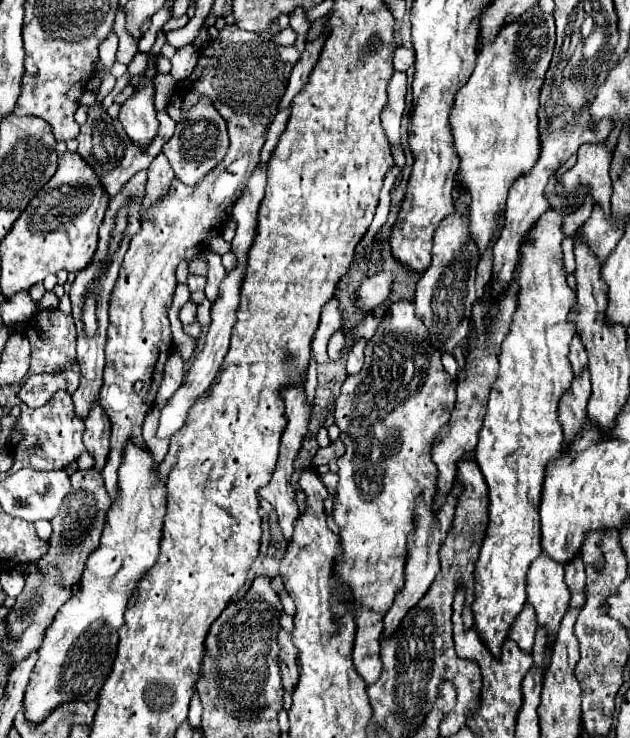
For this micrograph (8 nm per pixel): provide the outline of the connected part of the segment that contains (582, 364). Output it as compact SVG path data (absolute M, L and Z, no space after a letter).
M575 335L571 345L569 345L569 361L571 361L571 367L573 367L573 373L575 377L581 377L583 369L587 367L587 353L583 349L583 343L581 339Z

